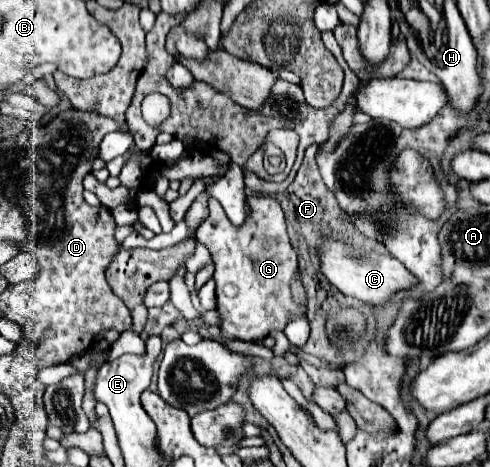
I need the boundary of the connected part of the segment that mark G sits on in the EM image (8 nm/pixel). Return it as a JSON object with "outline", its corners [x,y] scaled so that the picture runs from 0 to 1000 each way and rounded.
{"outline":[[[508,420],[512,458],[496,484],[476,484],[439,424],[427,426],[424,445],[427,467],[402,488],[398,505],[439,552],[439,664],[451,719],[524,737],[549,711],[578,707],[598,677],[622,677],[622,651],[602,647],[594,625],[606,591],[606,544],[590,522],[573,437],[553,420]]]}

